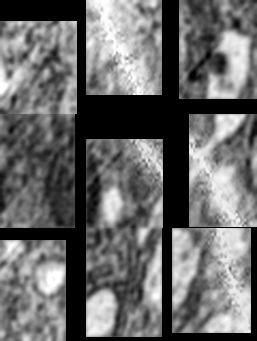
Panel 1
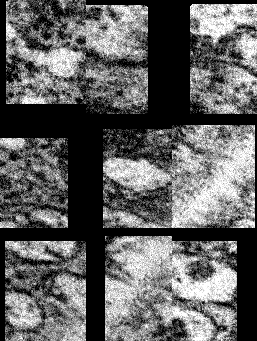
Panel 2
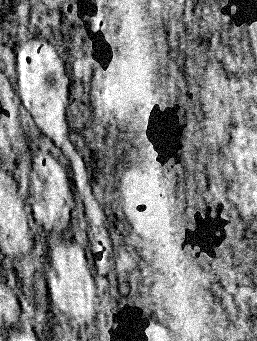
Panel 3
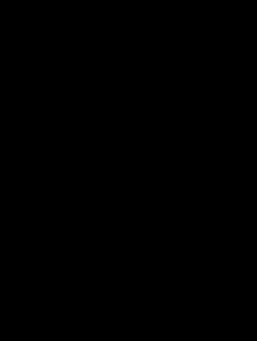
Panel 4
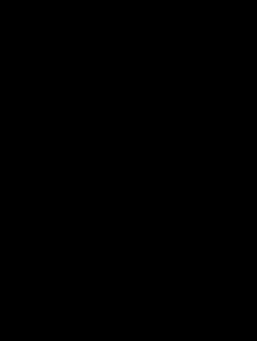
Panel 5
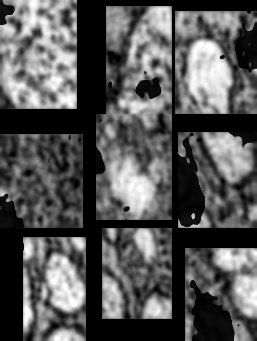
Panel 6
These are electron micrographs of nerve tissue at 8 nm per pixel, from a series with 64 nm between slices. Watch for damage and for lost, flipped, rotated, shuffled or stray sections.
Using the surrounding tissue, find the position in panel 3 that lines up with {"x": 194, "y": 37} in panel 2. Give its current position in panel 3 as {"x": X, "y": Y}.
{"x": 254, "y": 117}

